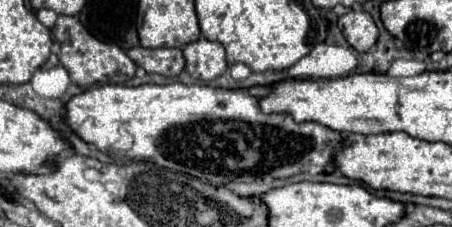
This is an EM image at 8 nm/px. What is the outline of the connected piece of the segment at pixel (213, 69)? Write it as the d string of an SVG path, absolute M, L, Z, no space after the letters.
M205 37L187 43L183 47L185 55L185 69L201 81L211 81L227 71L227 59L225 59L225 47L217 41L209 41Z

